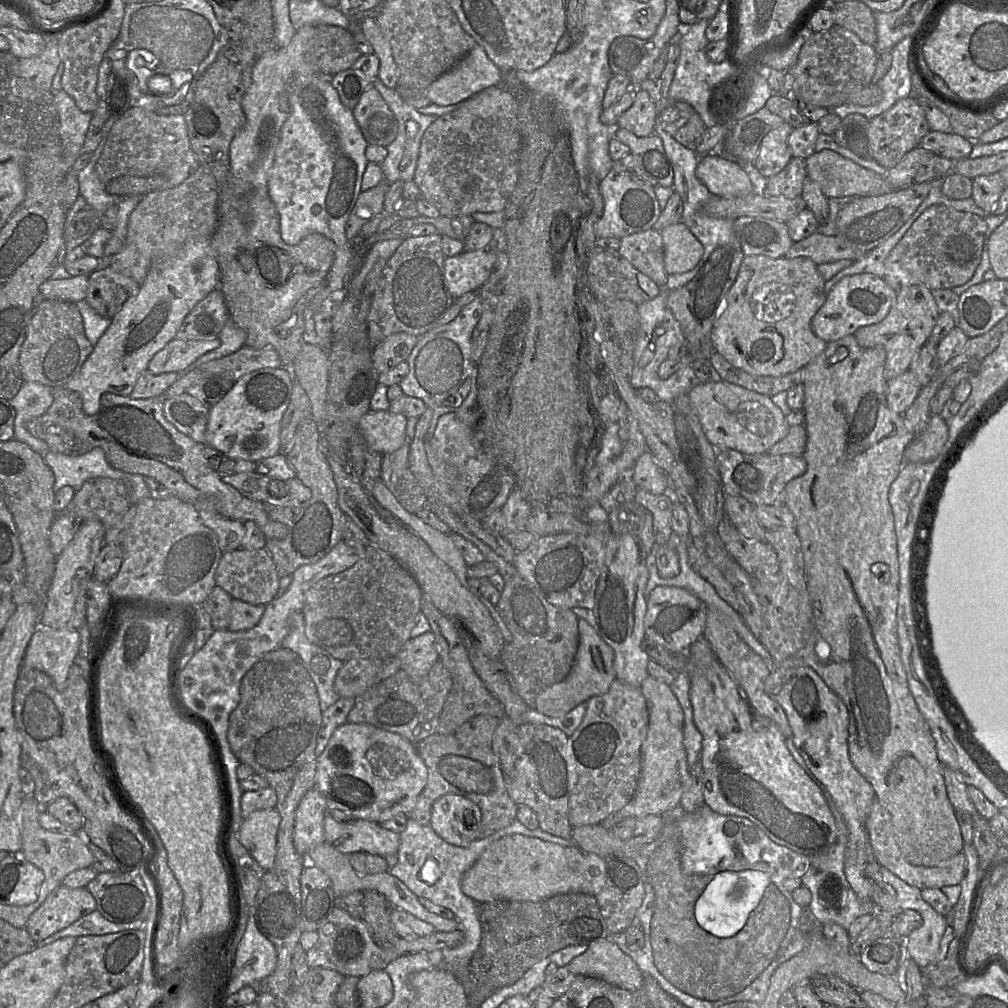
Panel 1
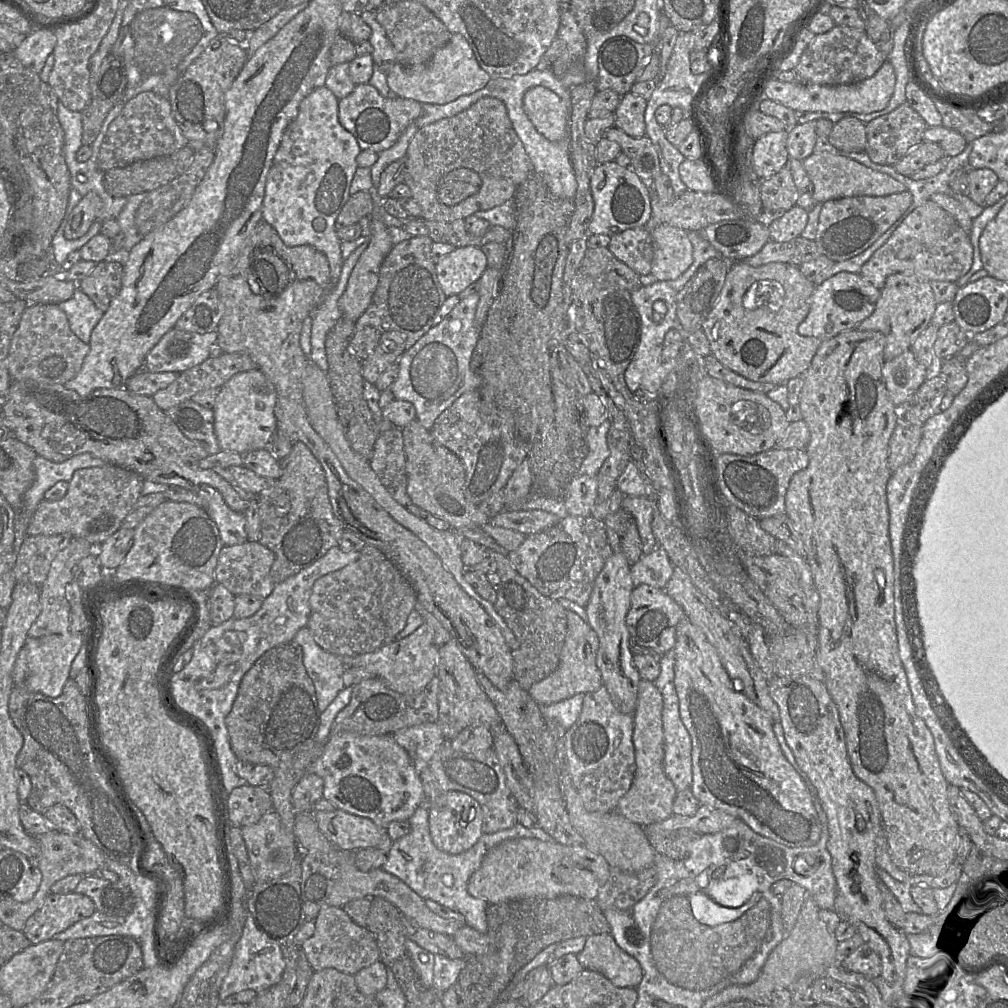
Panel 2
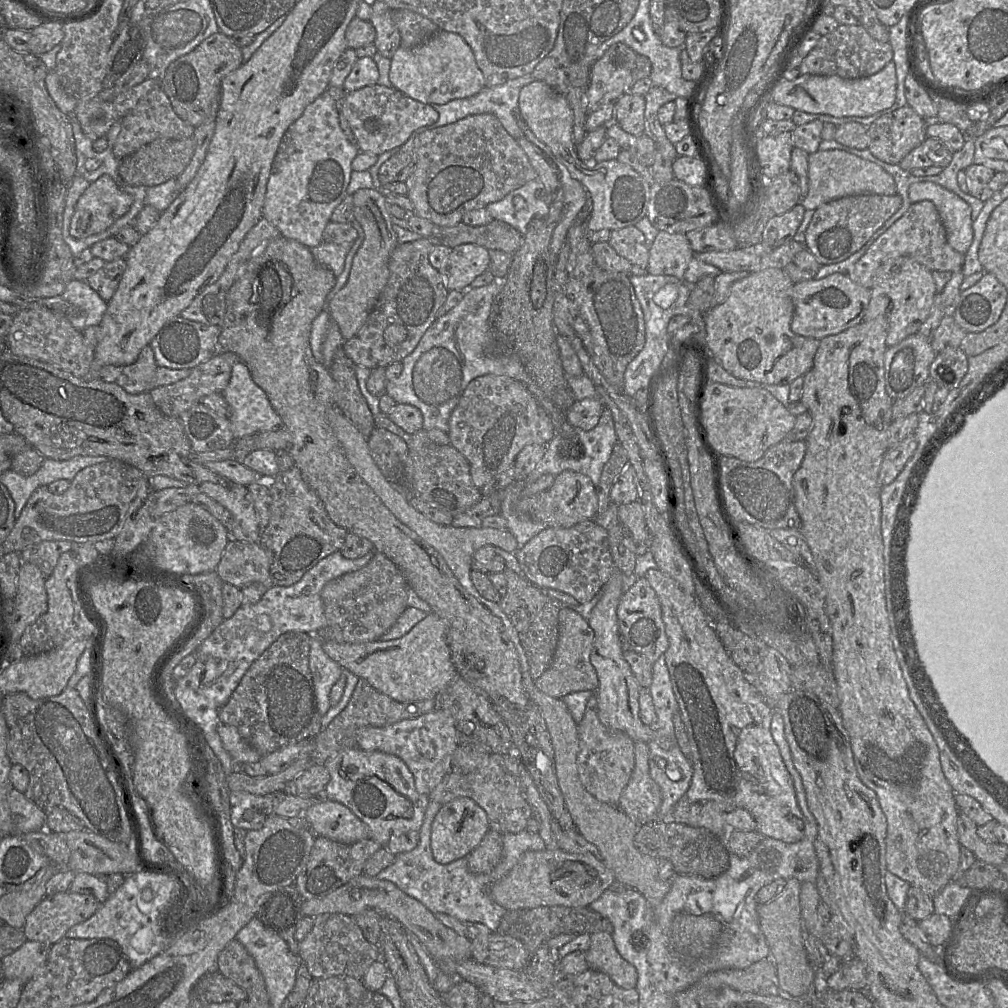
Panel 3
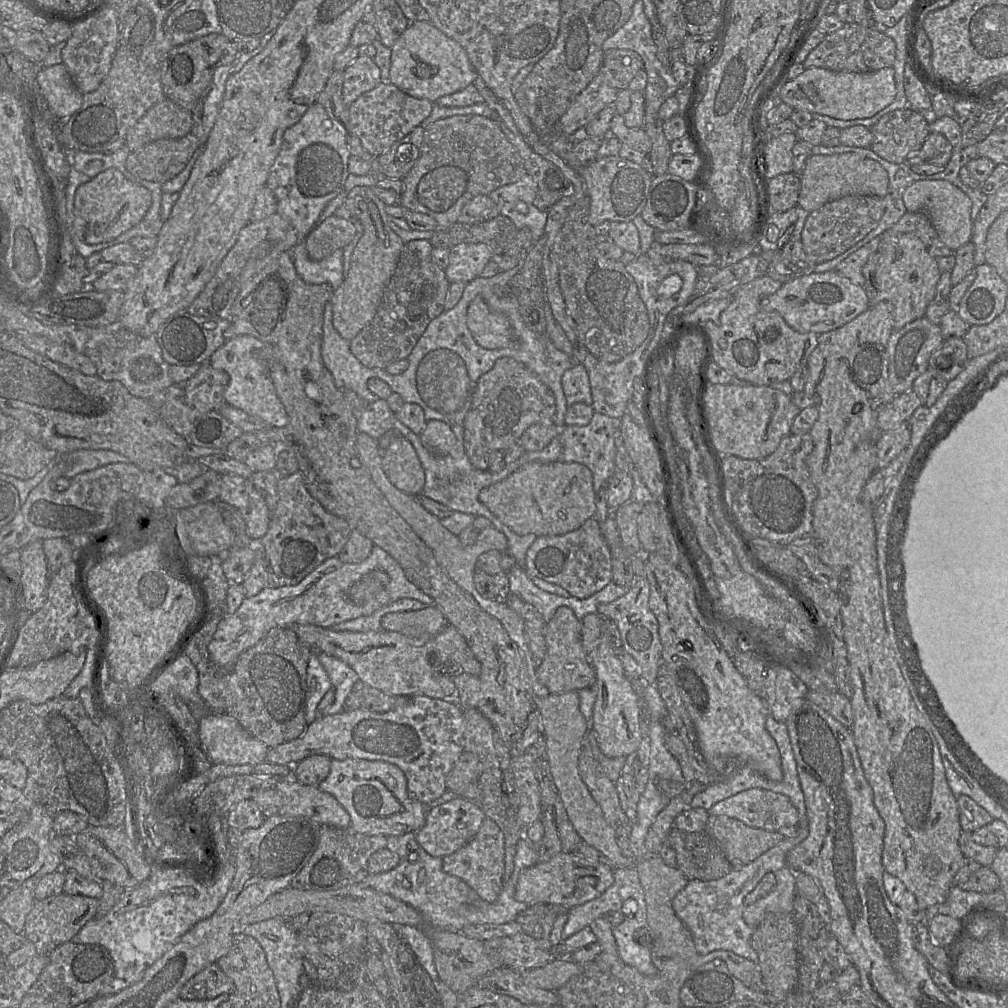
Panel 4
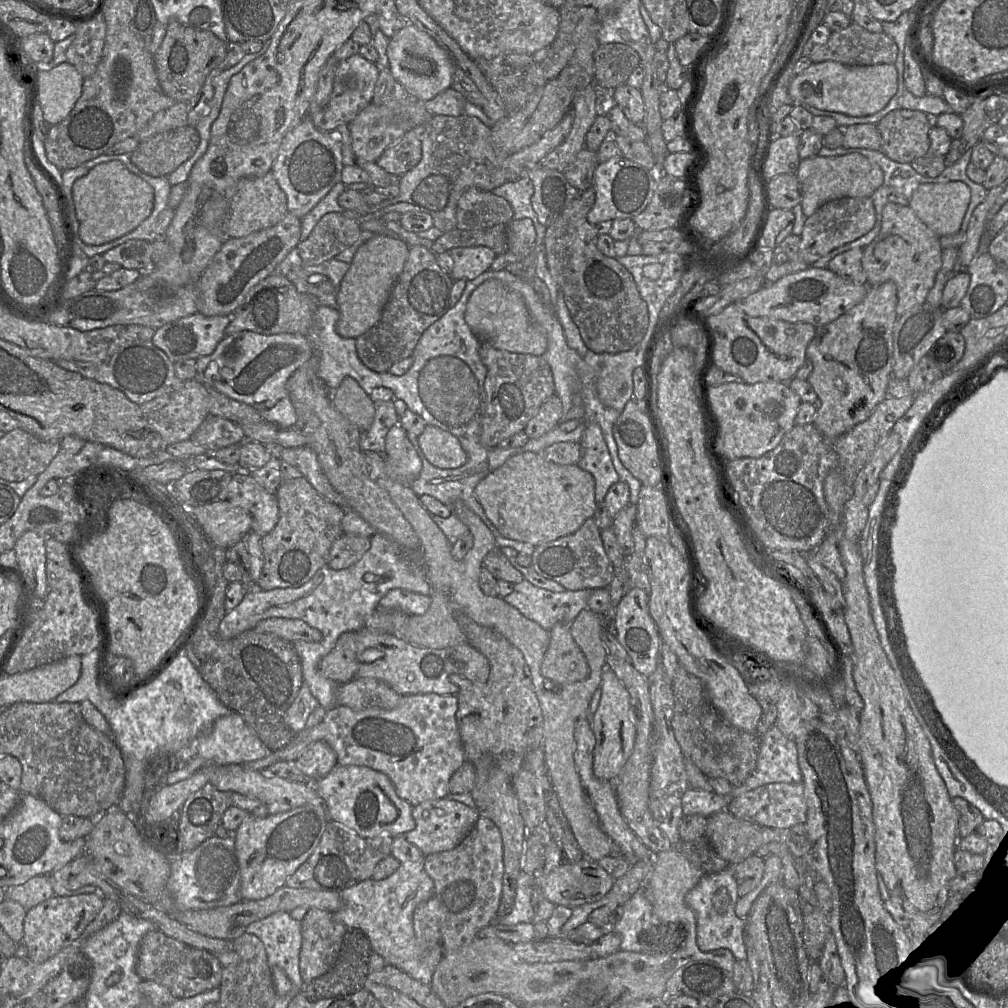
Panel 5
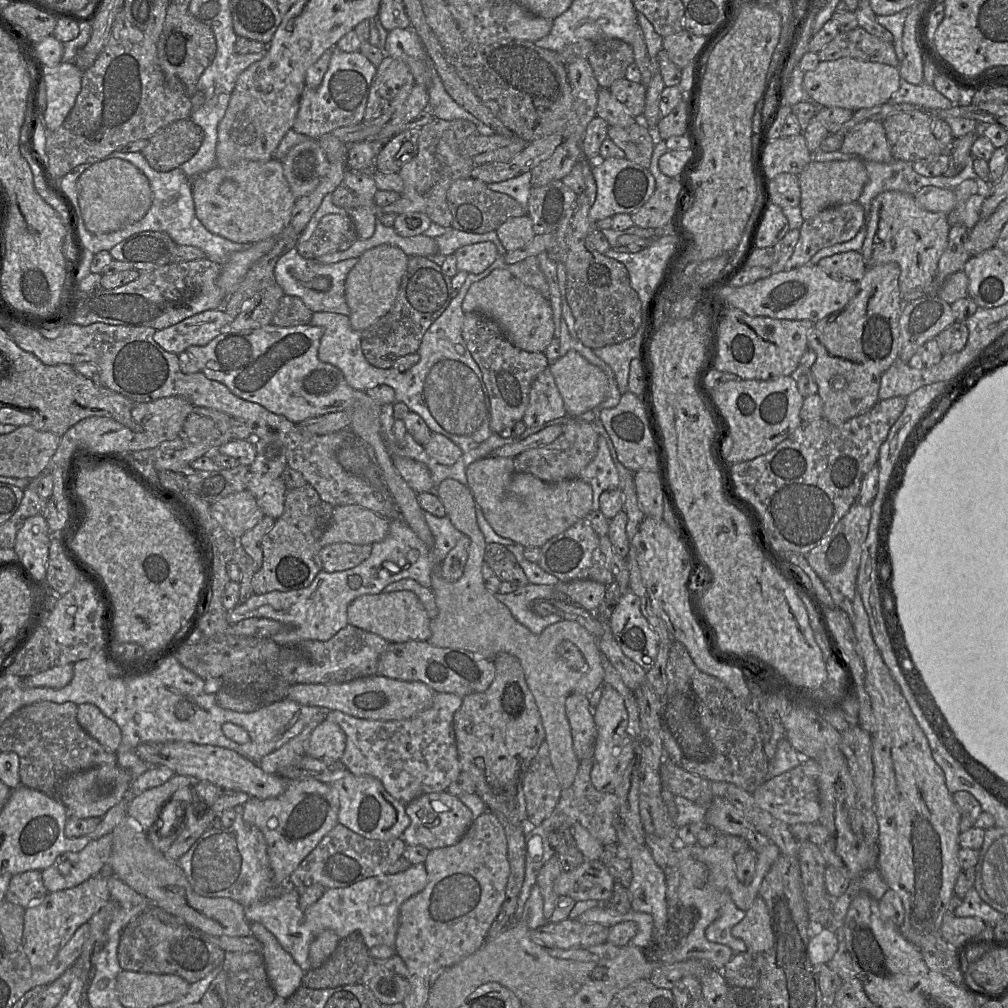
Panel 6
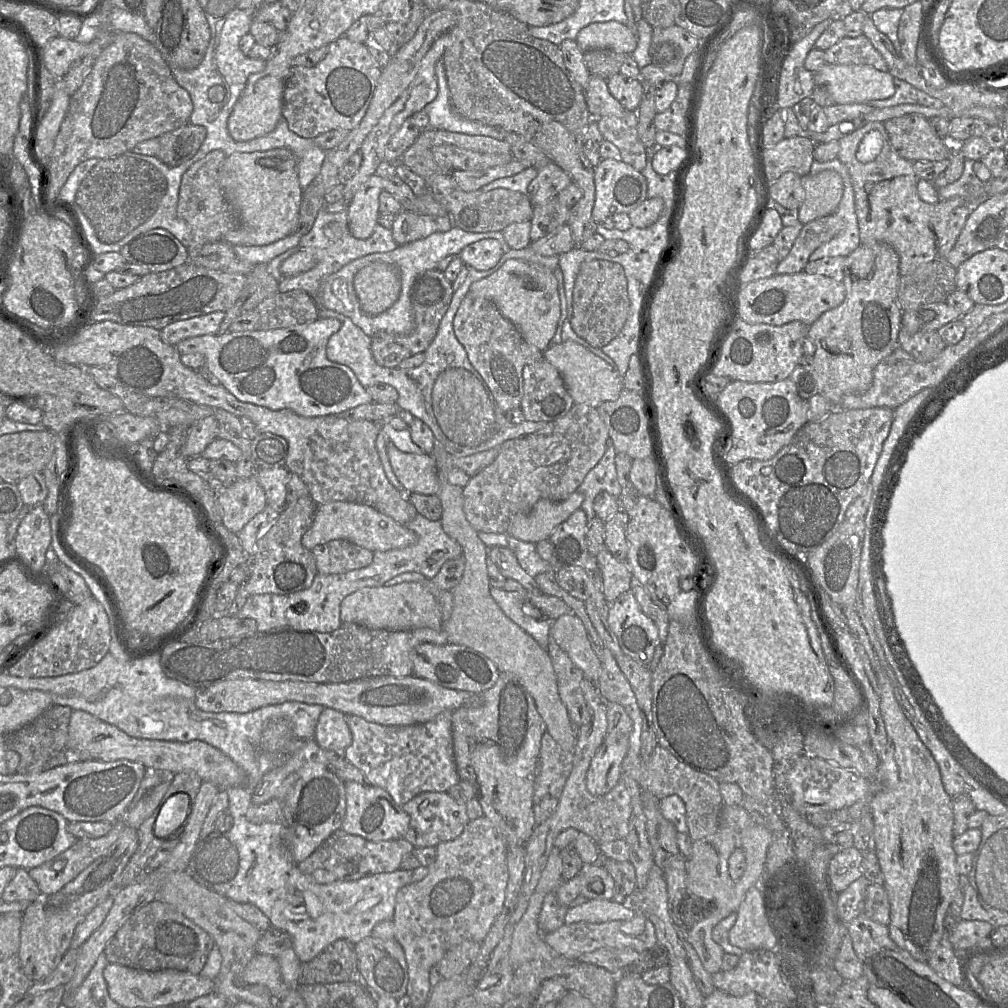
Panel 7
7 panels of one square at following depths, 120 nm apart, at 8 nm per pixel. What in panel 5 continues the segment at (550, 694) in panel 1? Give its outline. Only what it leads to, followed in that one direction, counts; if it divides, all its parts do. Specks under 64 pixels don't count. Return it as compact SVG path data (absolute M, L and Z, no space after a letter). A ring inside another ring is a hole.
M558 622L549 632L550 643L541 663L542 675L558 686L585 679L588 663L571 635L570 624Z

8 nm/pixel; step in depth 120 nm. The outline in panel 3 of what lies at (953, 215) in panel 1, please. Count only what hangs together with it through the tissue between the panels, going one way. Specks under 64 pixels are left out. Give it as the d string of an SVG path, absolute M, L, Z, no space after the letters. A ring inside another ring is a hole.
M923 200L912 203L908 210L890 226L847 271L847 275L857 284L870 289L873 277L881 263L897 256L908 256L930 271L962 270L965 254L954 250L947 241L946 230L933 202Z

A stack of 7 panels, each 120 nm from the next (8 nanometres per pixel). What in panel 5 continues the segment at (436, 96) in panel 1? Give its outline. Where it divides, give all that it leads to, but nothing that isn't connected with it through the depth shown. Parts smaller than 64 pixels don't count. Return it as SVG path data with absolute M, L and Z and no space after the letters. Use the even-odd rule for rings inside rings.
M408 24L389 39L387 57L393 77L405 87L412 98L431 100L451 88L456 68L453 59L431 36L412 24Z

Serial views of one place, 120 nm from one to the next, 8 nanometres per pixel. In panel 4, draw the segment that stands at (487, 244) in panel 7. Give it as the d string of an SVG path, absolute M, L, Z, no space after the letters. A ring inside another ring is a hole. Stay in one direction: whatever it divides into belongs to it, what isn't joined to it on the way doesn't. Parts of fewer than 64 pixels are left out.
M460 243L450 248L445 274L450 283L468 283L479 277L491 260L492 251L484 243Z

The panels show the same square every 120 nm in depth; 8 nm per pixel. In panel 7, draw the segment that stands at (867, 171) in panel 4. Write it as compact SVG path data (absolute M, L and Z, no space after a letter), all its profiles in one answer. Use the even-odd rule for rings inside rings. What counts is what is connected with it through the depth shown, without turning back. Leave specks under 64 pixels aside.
M833 170L807 174L801 179L805 198L798 211L804 225L820 217L835 213L843 195L843 180Z

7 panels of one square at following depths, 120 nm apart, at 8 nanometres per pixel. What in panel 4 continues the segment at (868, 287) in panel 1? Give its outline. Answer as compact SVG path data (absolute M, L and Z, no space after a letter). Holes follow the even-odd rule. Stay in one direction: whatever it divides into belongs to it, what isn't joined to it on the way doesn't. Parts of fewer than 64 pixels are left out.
M836 270L813 272L784 283L760 302L766 312L778 312L786 323L801 333L822 334L839 328L865 311L870 305L863 286L851 282Z

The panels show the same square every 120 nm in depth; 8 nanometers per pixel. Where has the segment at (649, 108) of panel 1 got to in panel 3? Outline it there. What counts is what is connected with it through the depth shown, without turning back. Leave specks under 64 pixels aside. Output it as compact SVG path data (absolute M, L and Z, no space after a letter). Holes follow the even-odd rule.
M623 93L614 103L614 121L627 133L640 135L645 131L645 98L642 95Z

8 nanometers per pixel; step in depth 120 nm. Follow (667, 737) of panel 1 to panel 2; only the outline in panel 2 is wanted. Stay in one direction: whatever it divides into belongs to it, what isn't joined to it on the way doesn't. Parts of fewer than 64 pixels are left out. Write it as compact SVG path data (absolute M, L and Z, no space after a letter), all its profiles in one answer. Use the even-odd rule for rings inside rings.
M641 679L637 707L634 712L633 744L636 770L633 782L616 806L615 811L630 821L646 827L673 814L677 790L664 771L663 697L654 682Z

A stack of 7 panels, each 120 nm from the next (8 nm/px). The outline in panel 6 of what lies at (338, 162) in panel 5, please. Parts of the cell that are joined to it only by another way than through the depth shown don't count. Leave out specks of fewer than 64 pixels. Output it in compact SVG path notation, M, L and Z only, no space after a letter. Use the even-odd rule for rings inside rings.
M307 139L293 146L281 162L284 176L296 199L312 193L331 165L317 139Z

